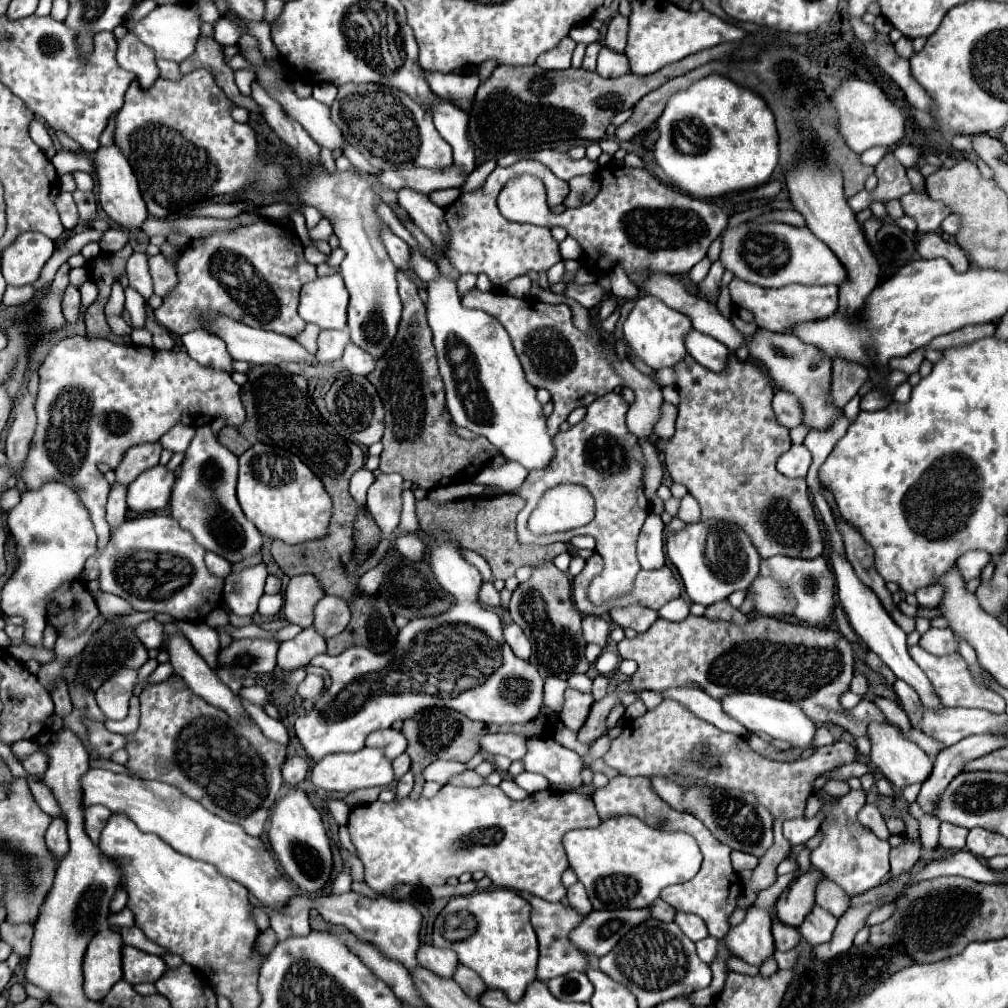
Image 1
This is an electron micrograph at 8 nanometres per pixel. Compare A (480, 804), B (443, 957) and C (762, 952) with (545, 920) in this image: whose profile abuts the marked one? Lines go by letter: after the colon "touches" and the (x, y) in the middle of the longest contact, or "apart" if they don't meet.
A: touches (543, 898)
B: apart
C: apart

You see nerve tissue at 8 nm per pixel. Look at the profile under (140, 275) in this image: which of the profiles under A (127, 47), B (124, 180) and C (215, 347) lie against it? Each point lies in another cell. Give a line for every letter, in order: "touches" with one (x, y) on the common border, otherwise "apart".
A: apart
B: apart
C: apart

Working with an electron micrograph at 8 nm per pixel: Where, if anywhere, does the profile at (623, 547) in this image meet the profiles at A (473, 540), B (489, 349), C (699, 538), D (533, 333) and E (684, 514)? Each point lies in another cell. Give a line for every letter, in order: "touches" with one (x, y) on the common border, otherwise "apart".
A: touches (516, 529)
B: touches (550, 461)
C: apart
D: touches (627, 426)
E: apart

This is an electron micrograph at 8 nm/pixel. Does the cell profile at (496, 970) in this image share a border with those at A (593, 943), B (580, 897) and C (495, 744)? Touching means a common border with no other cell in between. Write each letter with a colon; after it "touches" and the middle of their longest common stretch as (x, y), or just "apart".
A: apart
B: apart
C: apart

